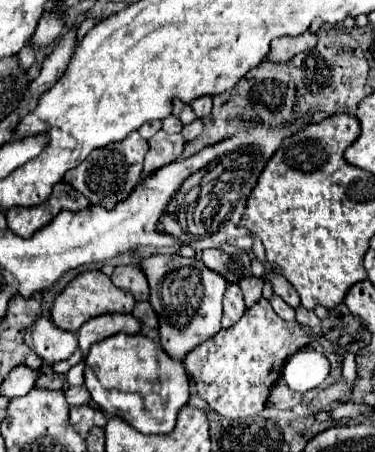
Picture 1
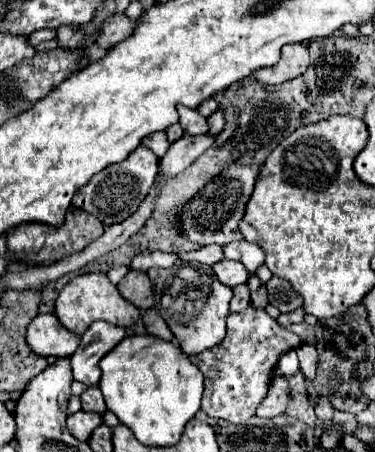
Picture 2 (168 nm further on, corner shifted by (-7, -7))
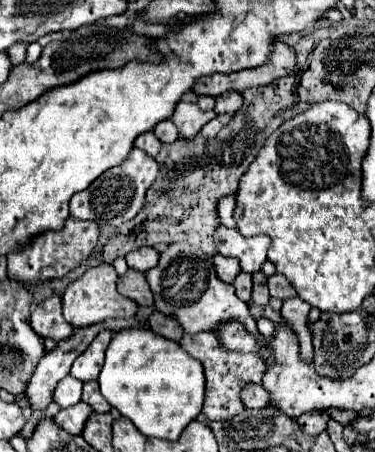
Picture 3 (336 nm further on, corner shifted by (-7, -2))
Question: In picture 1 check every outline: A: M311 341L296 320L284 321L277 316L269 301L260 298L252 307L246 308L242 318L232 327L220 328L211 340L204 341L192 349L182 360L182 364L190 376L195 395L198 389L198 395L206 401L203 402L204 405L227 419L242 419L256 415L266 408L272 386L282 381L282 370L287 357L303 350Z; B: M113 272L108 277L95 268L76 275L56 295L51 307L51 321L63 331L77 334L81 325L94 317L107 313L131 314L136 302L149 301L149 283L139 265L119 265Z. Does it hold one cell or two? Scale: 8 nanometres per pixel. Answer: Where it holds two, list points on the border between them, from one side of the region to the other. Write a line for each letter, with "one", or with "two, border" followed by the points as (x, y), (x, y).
A: one
B: two, border (111, 277), (110, 279), (117, 286), (127, 290), (137, 301)

